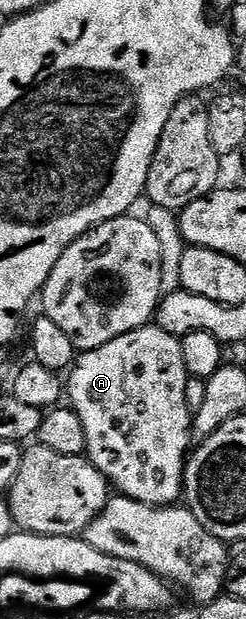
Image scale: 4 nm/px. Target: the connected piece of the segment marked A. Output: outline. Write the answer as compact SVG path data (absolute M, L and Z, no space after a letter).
M147 324L139 328L139 330L128 332L124 336L116 336L116 340L108 340L108 344L100 344L100 348L81 351L75 357L74 364L68 371L68 377L70 377L70 382L68 378L68 406L69 409L76 412L76 416L80 416L80 424L84 424L85 457L90 459L90 463L109 480L111 487L121 497L131 498L140 504L148 506L175 505L184 494L186 463L192 450L192 442L190 446L190 438L192 439L192 411L188 408L188 400L186 399L186 380L188 375L184 368L184 352L182 351L181 341L168 332L161 330L158 325Z

